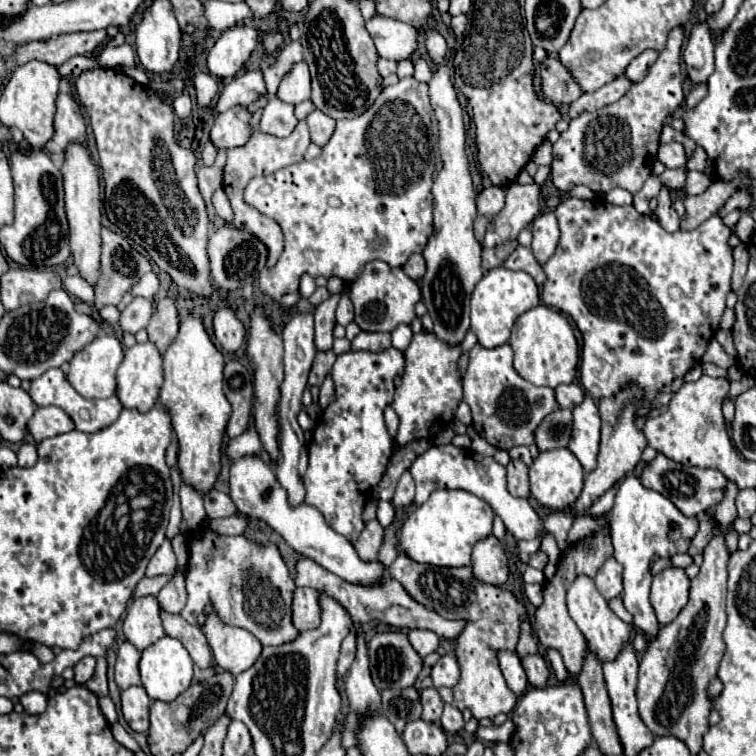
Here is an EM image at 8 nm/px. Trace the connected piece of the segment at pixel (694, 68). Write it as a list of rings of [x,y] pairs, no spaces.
[[[697,23],[691,29],[687,47],[683,51],[683,61],[691,83],[707,83],[709,75],[713,73],[713,41],[705,23]]]

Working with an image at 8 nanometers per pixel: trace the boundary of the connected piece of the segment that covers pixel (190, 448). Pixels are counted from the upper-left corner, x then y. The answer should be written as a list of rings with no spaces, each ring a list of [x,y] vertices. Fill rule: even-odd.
[[[189,313],[179,321],[177,337],[171,341],[163,355],[165,383],[159,393],[159,401],[169,409],[173,429],[179,439],[179,471],[181,477],[207,493],[221,471],[221,439],[231,415],[231,405],[223,395],[223,355],[207,335],[201,315]]]

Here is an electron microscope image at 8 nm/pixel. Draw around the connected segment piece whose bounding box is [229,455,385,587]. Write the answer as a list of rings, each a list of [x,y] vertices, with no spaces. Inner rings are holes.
[[[243,457],[231,465],[229,471],[229,495],[237,507],[239,513],[247,515],[249,519],[261,519],[265,521],[273,531],[277,531],[301,557],[313,559],[323,569],[335,573],[347,583],[355,585],[379,585],[383,581],[385,565],[381,561],[363,561],[353,543],[339,535],[323,517],[323,513],[307,503],[301,503],[297,507],[289,505],[289,497],[285,489],[279,485],[273,467],[263,463],[259,457]]]

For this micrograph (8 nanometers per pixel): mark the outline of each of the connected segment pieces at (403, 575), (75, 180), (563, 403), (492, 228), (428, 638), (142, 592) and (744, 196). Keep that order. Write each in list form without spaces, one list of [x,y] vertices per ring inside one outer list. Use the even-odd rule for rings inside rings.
[[[399,551],[397,559],[389,565],[389,573],[405,587],[405,591],[415,601],[423,603],[429,609],[435,609],[447,619],[467,621],[463,633],[457,637],[455,649],[461,667],[461,679],[453,687],[453,707],[457,707],[459,711],[469,709],[475,719],[483,717],[493,719],[499,713],[511,713],[517,703],[517,695],[507,687],[495,651],[497,649],[515,651],[519,639],[519,623],[521,617],[527,615],[525,605],[519,603],[513,597],[513,593],[501,587],[477,583],[473,579],[471,567],[451,569],[451,567],[423,565],[407,557],[403,551]]]
[[[69,143],[65,151],[65,161],[61,167],[63,189],[65,189],[65,211],[69,221],[69,241],[73,251],[73,261],[79,267],[81,277],[95,285],[99,277],[99,255],[101,255],[101,199],[99,199],[99,171],[91,159],[87,145]]]
[[[571,383],[571,385],[559,385],[559,387],[555,389],[555,395],[557,395],[557,403],[559,403],[559,407],[573,409],[573,407],[577,407],[577,405],[583,401],[585,391],[583,391],[581,385]]]
[[[511,183],[507,187],[505,207],[489,223],[481,245],[497,247],[497,245],[515,241],[519,231],[531,225],[537,213],[539,213],[539,185]]]
[[[413,629],[409,631],[409,643],[413,645],[413,649],[425,657],[433,651],[437,651],[439,647],[439,637],[433,631],[423,631],[423,629]]]
[[[159,575],[159,577],[151,577],[151,579],[149,579],[149,577],[141,579],[141,581],[135,585],[135,589],[133,589],[133,599],[145,597],[145,595],[157,595],[167,581],[169,581],[167,575]]]
[[[739,189],[737,193],[733,193],[731,195],[731,199],[725,203],[725,207],[719,211],[719,215],[721,217],[725,217],[729,211],[733,211],[733,209],[747,209],[749,205],[751,205],[751,193],[749,193],[749,189]]]

